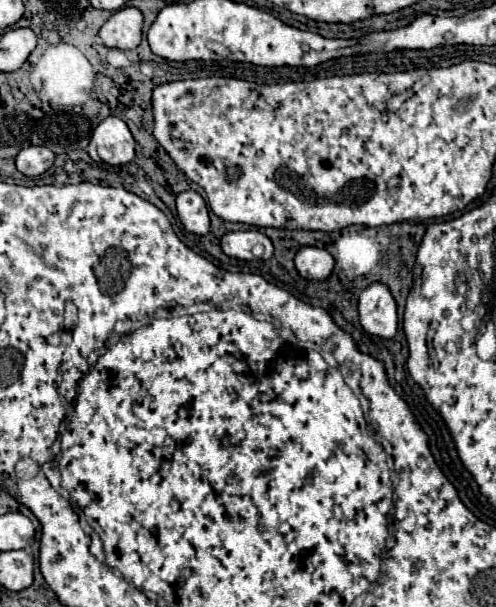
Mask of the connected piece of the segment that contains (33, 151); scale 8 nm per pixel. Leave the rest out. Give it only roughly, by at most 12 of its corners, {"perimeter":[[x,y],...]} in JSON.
{"perimeter":[[24,147],[16,169],[38,177],[54,163],[48,147]]}

